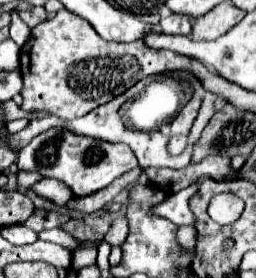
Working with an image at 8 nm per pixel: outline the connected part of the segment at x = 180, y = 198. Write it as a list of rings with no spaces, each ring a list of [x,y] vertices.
[[[202,176],[198,182],[194,182],[192,186],[188,186],[188,188],[184,188],[184,190],[180,190],[180,192],[176,192],[176,194],[168,194],[168,198],[166,200],[162,200],[160,204],[156,204],[156,206],[152,206],[152,210],[150,210],[150,214],[152,216],[162,216],[162,218],[168,218],[168,220],[172,220],[174,224],[194,224],[192,220],[192,212],[190,212],[190,208],[188,208],[188,200],[190,200],[190,196],[196,192],[196,188],[198,188],[198,184],[200,182],[204,182],[204,180],[210,180],[208,176]]]

